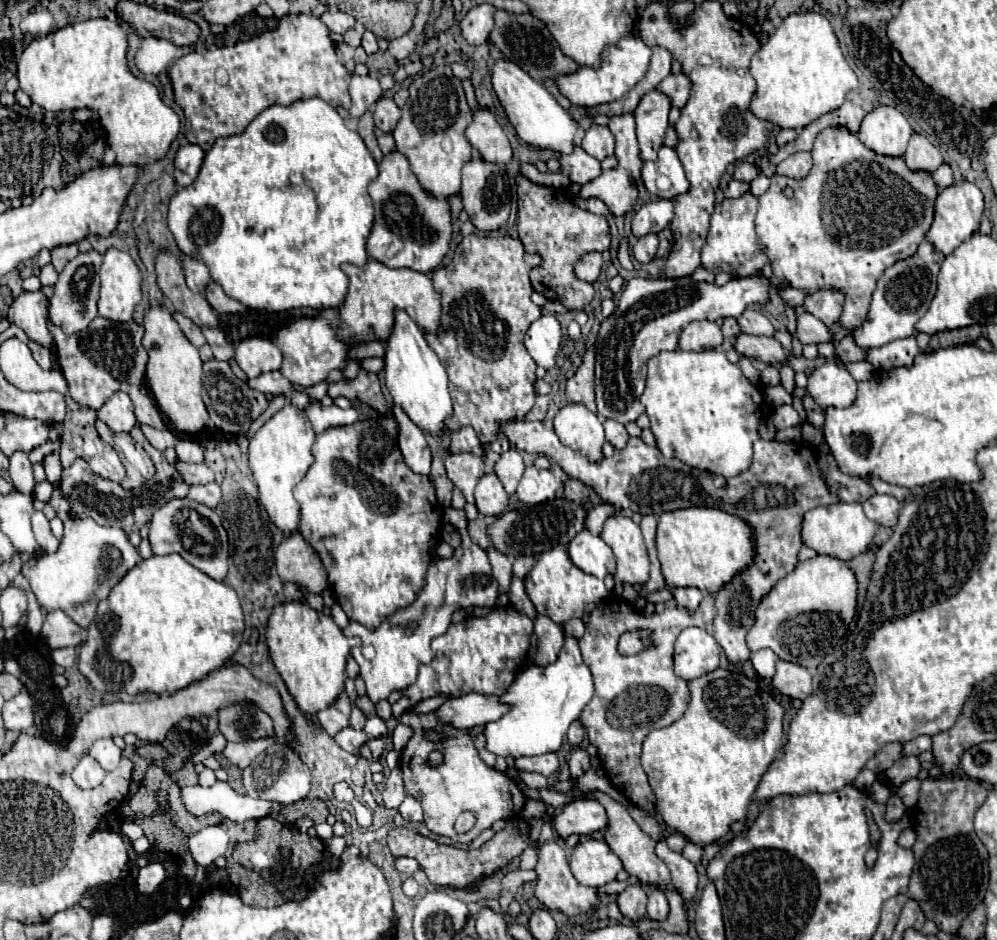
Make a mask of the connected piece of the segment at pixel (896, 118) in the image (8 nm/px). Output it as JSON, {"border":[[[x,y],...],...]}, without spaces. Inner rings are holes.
{"border":[[[880,105],[870,111],[860,127],[860,141],[878,155],[904,157],[912,127],[906,117],[888,105]]]}

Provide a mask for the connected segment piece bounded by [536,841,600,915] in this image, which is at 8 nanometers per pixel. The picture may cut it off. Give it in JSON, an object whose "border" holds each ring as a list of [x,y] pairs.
{"border":[[[544,841],[538,847],[538,865],[536,865],[536,873],[538,873],[538,881],[536,881],[536,897],[552,911],[562,911],[566,915],[576,915],[576,913],[584,913],[590,907],[600,903],[600,897],[596,893],[596,889],[592,887],[584,887],[580,885],[566,861],[564,849],[560,847],[560,843],[556,841]]]}

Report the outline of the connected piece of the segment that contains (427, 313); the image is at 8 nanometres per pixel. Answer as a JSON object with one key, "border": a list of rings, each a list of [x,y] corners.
{"border":[[[368,259],[366,265],[350,265],[344,263],[342,271],[350,279],[348,295],[344,305],[340,307],[342,327],[338,331],[340,339],[346,339],[350,343],[362,343],[362,341],[386,341],[388,333],[392,331],[392,317],[394,309],[404,309],[418,325],[426,331],[438,331],[440,329],[440,295],[434,291],[432,281],[424,273],[416,273],[412,269],[390,269],[384,263],[376,259]]]}

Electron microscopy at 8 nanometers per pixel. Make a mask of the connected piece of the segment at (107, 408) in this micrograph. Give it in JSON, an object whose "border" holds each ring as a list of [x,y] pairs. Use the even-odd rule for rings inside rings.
{"border":[[[116,393],[108,403],[98,409],[98,417],[114,431],[128,433],[136,425],[134,403],[126,393]]]}

